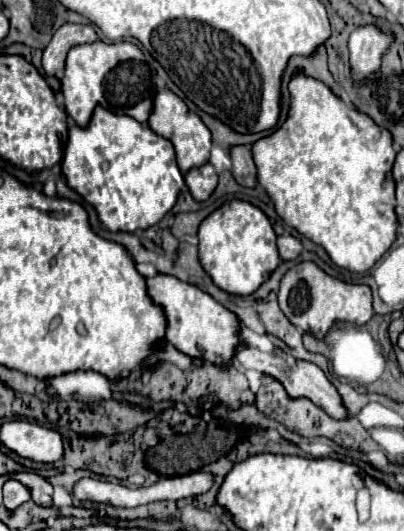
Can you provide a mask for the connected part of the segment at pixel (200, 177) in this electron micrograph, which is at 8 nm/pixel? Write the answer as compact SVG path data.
M205 163L205 165L185 173L185 183L195 201L205 201L217 185L217 171L211 163Z

